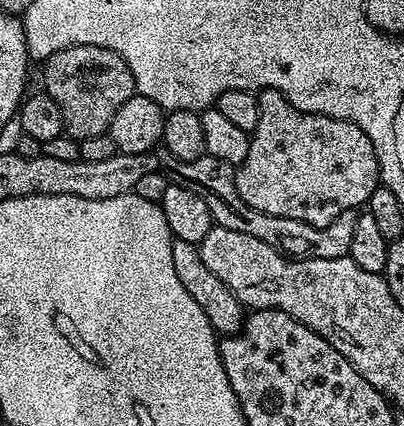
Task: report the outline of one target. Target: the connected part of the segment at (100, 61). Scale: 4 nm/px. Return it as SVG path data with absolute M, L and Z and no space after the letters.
M74 46L53 52L43 63L42 89L61 108L63 129L72 138L88 138L108 133L117 108L135 93L129 64L104 46Z

